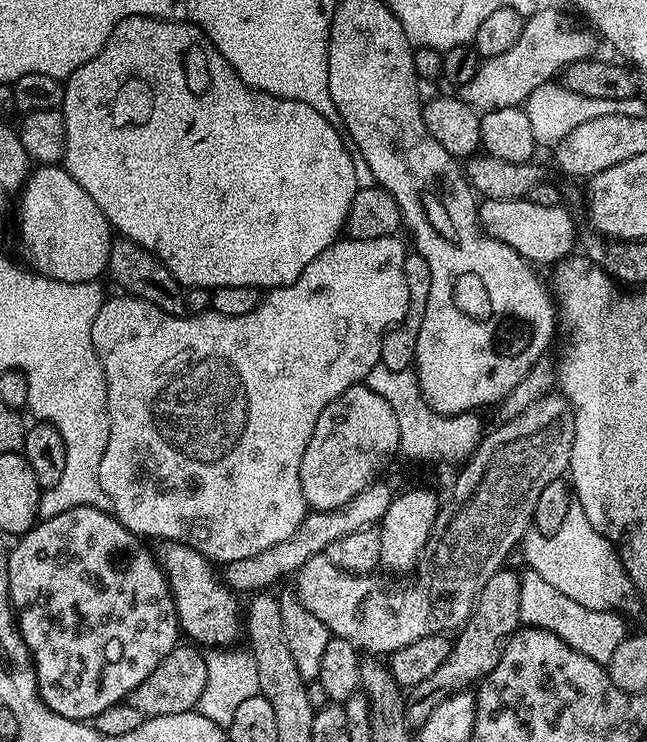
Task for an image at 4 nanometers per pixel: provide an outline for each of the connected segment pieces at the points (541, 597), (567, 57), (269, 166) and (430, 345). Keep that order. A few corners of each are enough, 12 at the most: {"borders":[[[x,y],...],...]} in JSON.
{"borders":[[[520,572],[521,625],[550,630],[605,666],[626,635],[621,613],[590,610]],[[541,7],[463,85],[477,110],[514,108],[582,59],[580,27]],[[119,24],[63,168],[189,289],[294,283],[358,181],[333,121]],[[460,224],[430,284],[420,394],[495,406],[549,351],[558,308],[517,249]]]}

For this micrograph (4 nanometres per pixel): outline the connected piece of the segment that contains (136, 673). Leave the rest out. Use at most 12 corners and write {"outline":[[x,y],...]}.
{"outline":[[90,506],[11,545],[45,707],[92,722],[176,649],[153,549]]}

